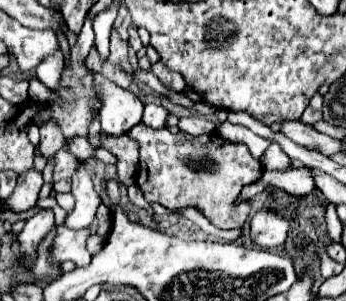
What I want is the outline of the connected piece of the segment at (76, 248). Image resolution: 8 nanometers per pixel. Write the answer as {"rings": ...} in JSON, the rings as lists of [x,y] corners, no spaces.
{"rings":[[[59,228],[53,244],[53,258],[57,262],[73,260],[78,267],[87,266],[87,262],[91,262],[91,254],[85,248],[89,236],[91,236],[91,228],[81,228],[81,230]]]}

